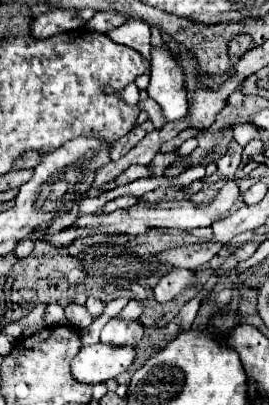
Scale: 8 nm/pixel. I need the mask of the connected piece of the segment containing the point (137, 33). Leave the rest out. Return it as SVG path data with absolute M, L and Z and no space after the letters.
M127 19L121 27L111 29L111 31L107 33L107 37L109 37L111 41L115 41L115 43L123 43L123 45L127 45L127 47L137 49L145 59L151 57L151 53L149 53L149 49L151 49L151 45L149 45L151 33L149 33L149 25L147 25L145 21Z

